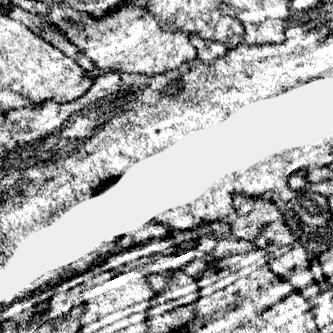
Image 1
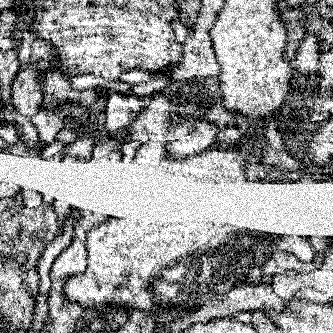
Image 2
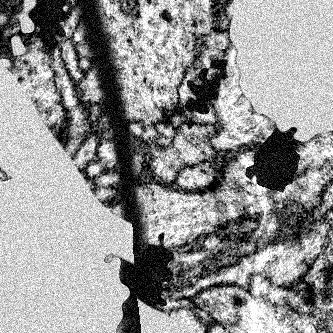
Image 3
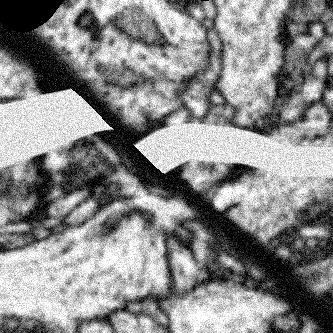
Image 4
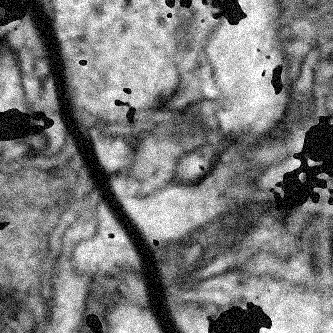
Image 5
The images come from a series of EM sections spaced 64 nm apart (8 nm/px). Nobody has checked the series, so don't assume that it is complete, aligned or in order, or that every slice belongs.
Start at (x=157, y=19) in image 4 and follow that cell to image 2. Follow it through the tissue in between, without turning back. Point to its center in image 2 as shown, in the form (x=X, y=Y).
(x=116, y=16)

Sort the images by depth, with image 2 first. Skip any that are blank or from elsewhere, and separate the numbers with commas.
2, 5, 3, 1, 4

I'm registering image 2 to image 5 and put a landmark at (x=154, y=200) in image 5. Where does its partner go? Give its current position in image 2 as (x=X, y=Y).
(x=193, y=164)

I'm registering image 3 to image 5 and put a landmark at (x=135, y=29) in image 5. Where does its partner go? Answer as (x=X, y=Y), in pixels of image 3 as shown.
(x=142, y=40)

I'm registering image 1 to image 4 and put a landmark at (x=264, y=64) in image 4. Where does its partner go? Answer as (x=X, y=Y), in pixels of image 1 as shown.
(x=91, y=321)

